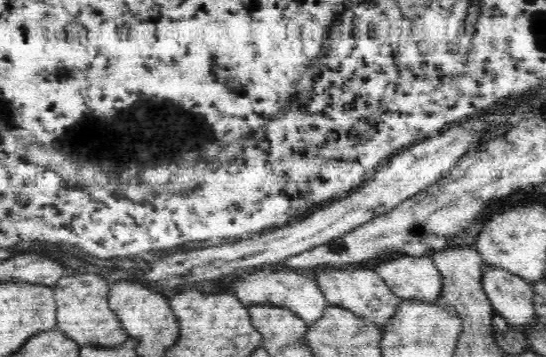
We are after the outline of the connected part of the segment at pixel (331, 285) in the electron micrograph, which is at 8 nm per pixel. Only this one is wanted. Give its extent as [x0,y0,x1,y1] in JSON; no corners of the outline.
[312,266,402,328]

